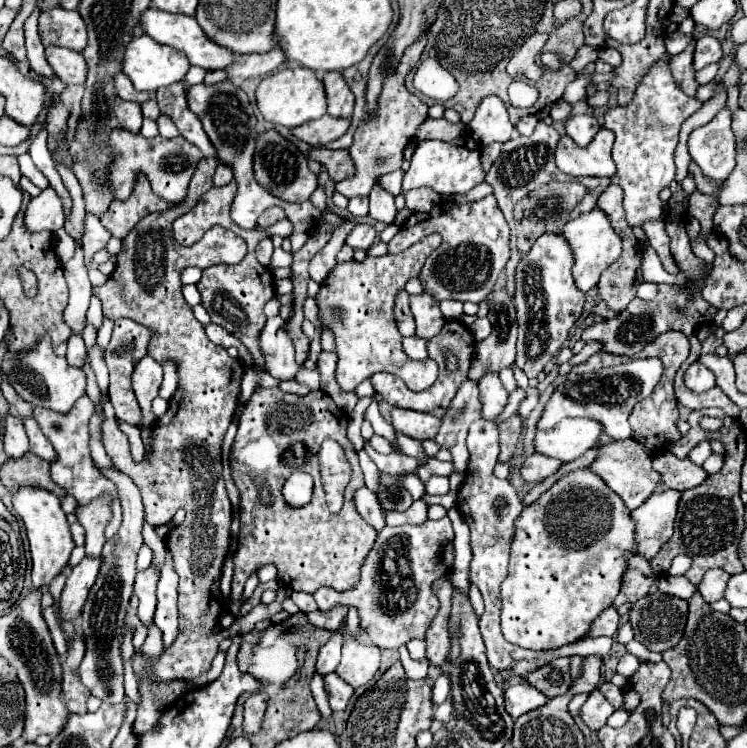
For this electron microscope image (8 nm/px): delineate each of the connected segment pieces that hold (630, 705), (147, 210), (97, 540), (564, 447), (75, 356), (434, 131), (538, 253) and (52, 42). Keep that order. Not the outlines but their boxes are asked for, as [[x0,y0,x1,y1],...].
[[623,688,641,712],[101,174,177,240],[77,494,113,556],[535,418,603,462],[67,332,87,368],[415,118,463,140],[515,232,585,378],[39,8,87,50]]

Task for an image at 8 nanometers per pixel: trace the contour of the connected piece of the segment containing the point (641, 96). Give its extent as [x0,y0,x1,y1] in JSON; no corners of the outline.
[605,54,703,228]

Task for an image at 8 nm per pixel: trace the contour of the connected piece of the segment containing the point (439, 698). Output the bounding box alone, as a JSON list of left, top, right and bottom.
[433,672,451,704]

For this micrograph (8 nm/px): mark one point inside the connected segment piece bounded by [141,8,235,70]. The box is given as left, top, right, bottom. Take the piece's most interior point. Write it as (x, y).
(182, 32)

